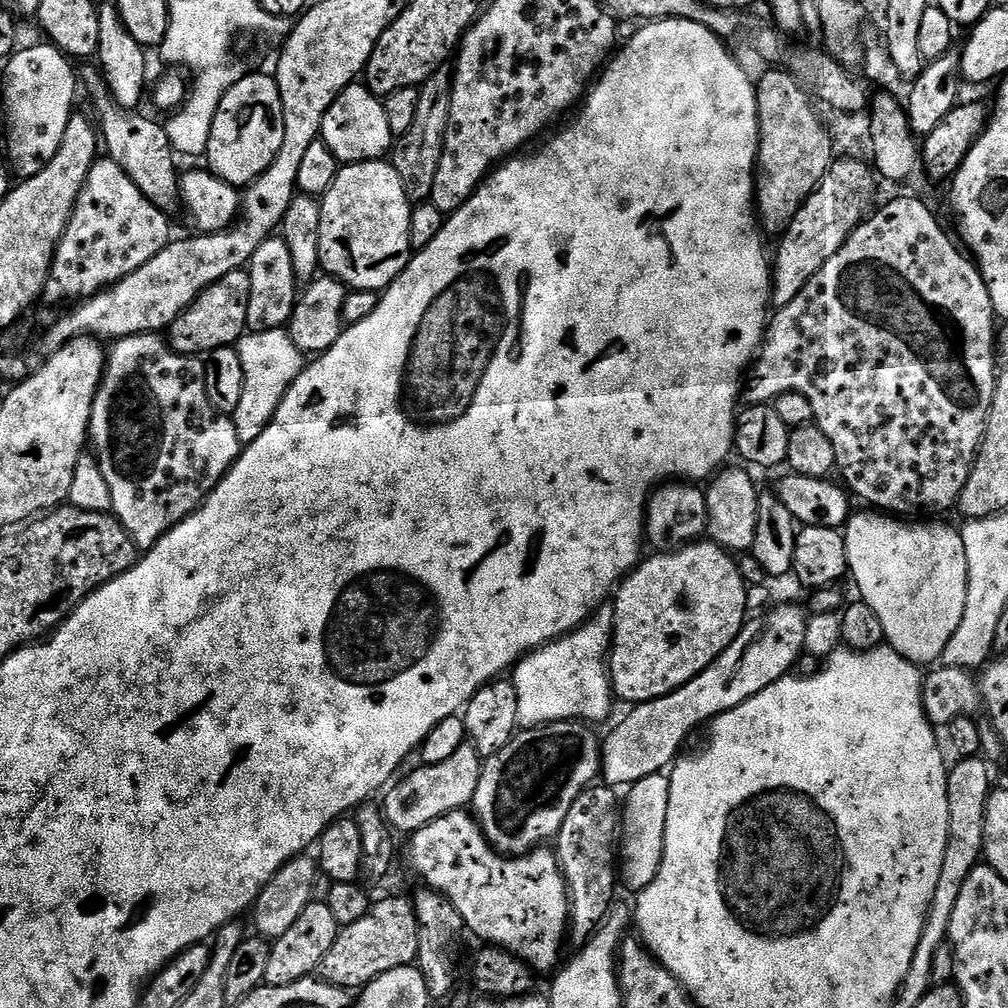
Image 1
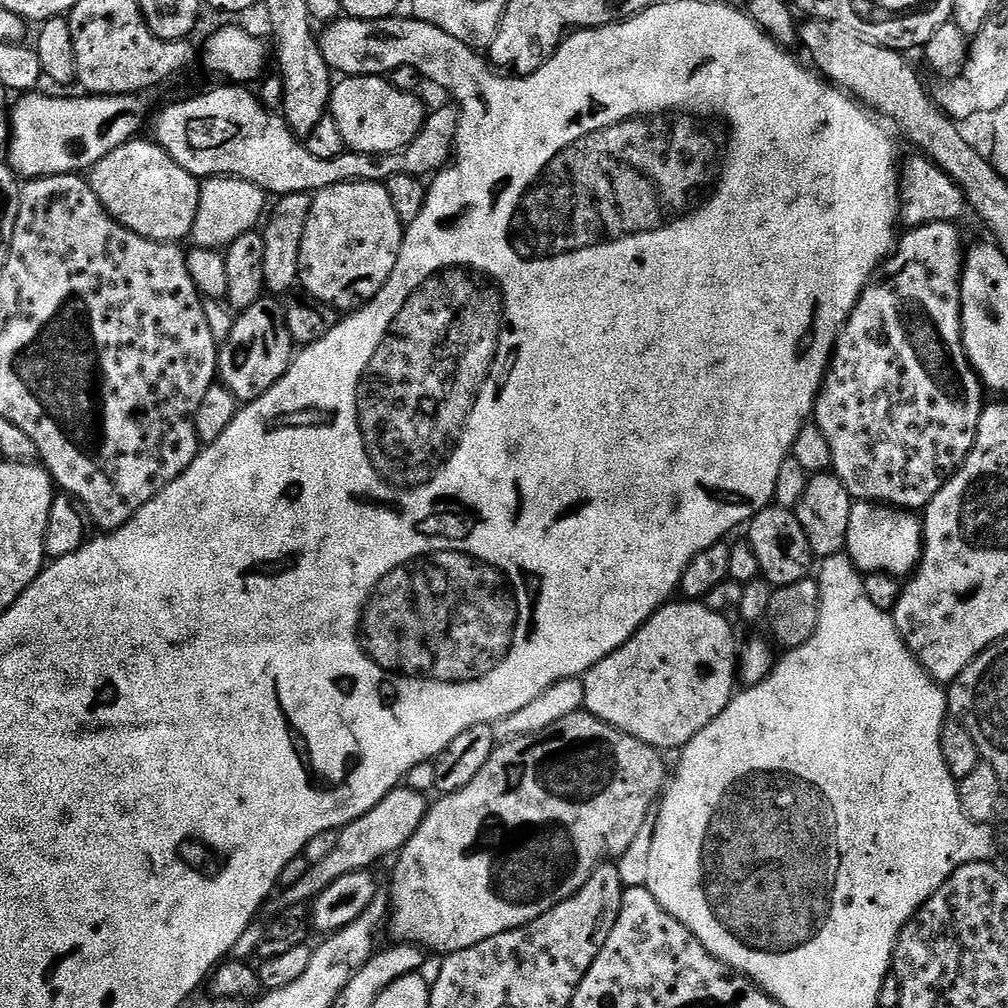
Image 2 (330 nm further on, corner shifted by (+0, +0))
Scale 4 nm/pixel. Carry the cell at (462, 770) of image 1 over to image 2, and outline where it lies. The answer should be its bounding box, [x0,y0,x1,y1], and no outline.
[279,786,430,909]

